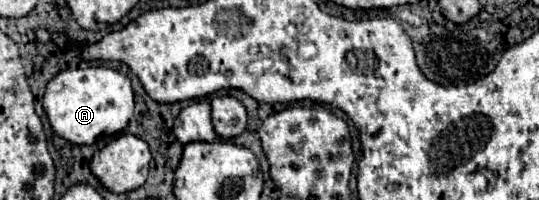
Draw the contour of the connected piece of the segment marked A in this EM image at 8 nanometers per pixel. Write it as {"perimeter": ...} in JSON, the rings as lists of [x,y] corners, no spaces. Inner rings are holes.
{"perimeter":[[[76,67],[60,71],[46,85],[42,103],[52,129],[74,145],[92,145],[98,135],[120,133],[134,115],[130,79],[108,67]]]}

